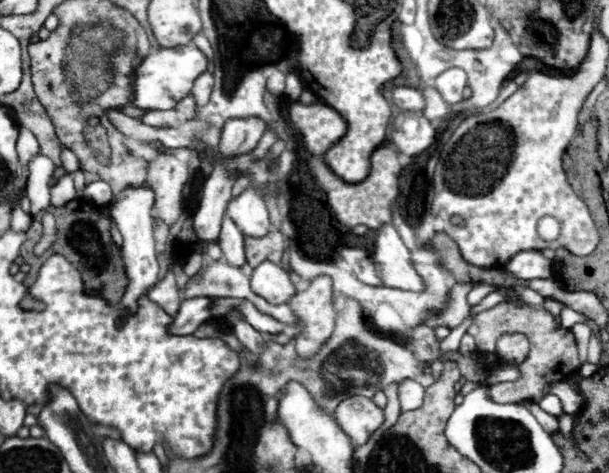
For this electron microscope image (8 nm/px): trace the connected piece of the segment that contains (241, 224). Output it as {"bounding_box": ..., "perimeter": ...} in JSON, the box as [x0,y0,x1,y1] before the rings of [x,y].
{"bounding_box":[226,187,272,237],"perimeter":[[[246,187],[238,197],[232,197],[228,201],[226,213],[234,219],[234,223],[244,235],[262,237],[266,235],[266,231],[272,229],[268,209],[256,187]]]}

